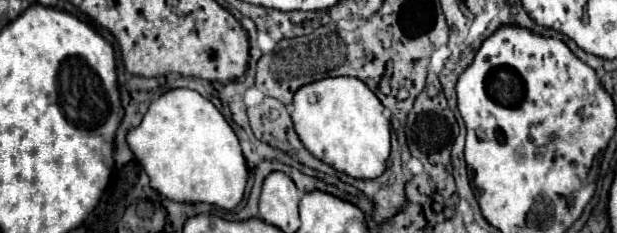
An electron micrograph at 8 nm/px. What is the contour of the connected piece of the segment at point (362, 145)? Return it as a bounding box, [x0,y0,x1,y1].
[291,77,391,179]

